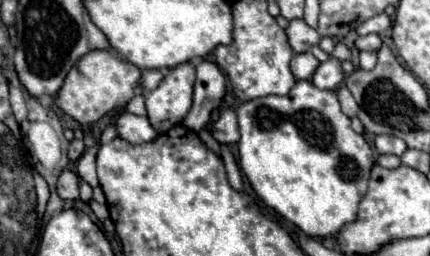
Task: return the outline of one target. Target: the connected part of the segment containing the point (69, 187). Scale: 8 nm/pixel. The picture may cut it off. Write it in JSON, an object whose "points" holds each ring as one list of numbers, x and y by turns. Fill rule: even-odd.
{"points":[[62,170,56,182,56,190,62,200,76,200,78,198,78,176,72,170]]}

